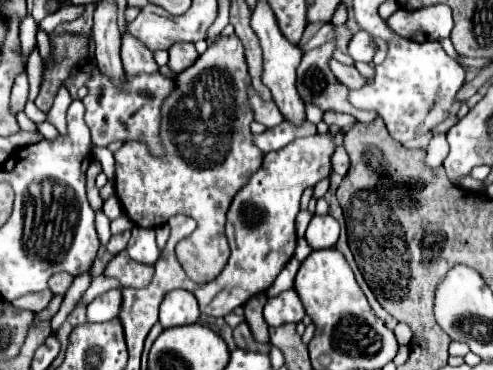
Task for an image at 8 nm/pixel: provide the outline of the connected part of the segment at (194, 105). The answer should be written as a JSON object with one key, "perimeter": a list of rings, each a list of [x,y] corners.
{"perimeter":[[[222,36],[220,42],[210,44],[204,54],[198,56],[198,60],[186,68],[182,74],[176,76],[176,90],[170,98],[164,102],[164,120],[162,120],[162,142],[166,156],[164,158],[152,158],[144,146],[138,142],[124,144],[118,152],[114,152],[116,158],[116,196],[120,204],[124,206],[128,218],[142,228],[156,228],[168,222],[170,216],[184,214],[198,222],[198,228],[192,236],[182,240],[178,244],[178,260],[186,272],[186,276],[198,284],[204,284],[208,280],[214,280],[222,268],[228,262],[230,248],[224,236],[224,224],[226,224],[226,212],[230,208],[232,198],[236,192],[248,182],[248,178],[260,168],[260,162],[264,154],[252,146],[252,132],[250,122],[252,110],[246,100],[246,86],[250,82],[244,48],[238,36]]]}

